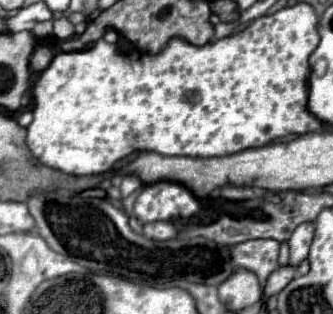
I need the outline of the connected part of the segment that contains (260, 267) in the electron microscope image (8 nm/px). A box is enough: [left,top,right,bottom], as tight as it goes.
[232,240,280,284]

